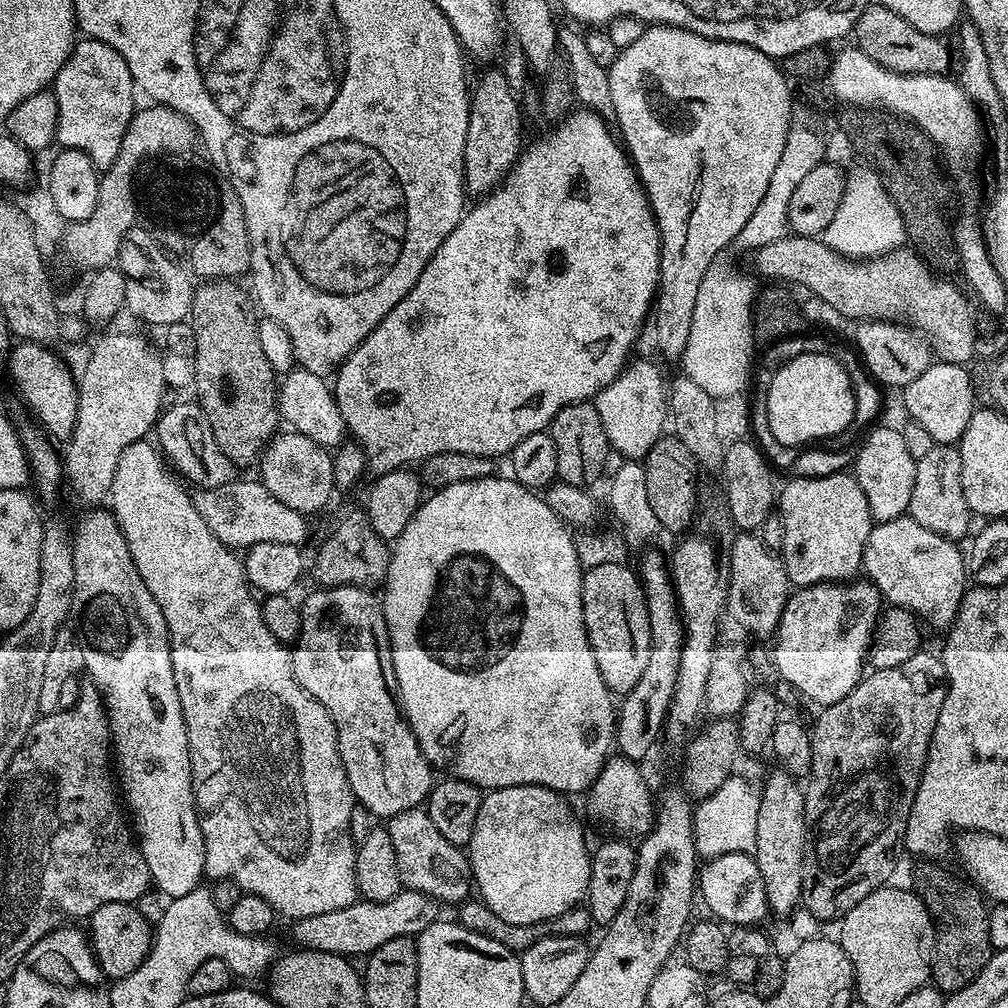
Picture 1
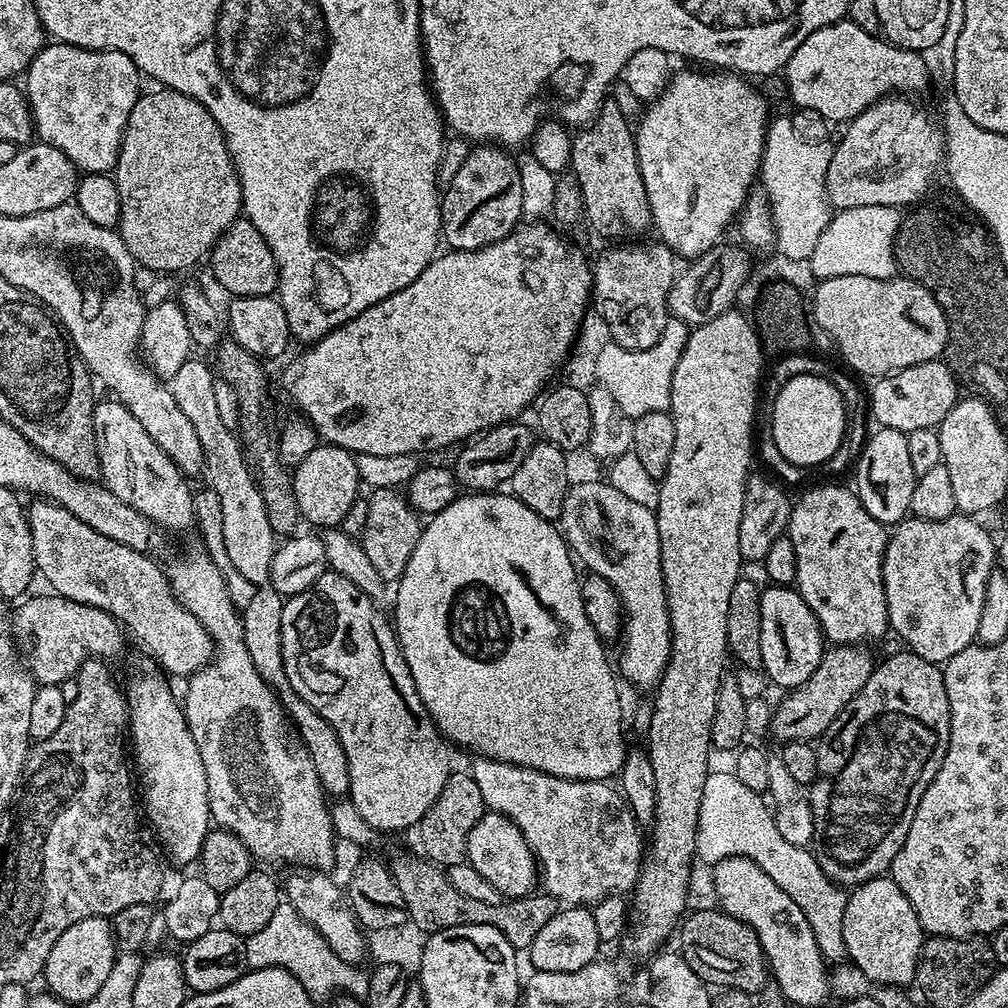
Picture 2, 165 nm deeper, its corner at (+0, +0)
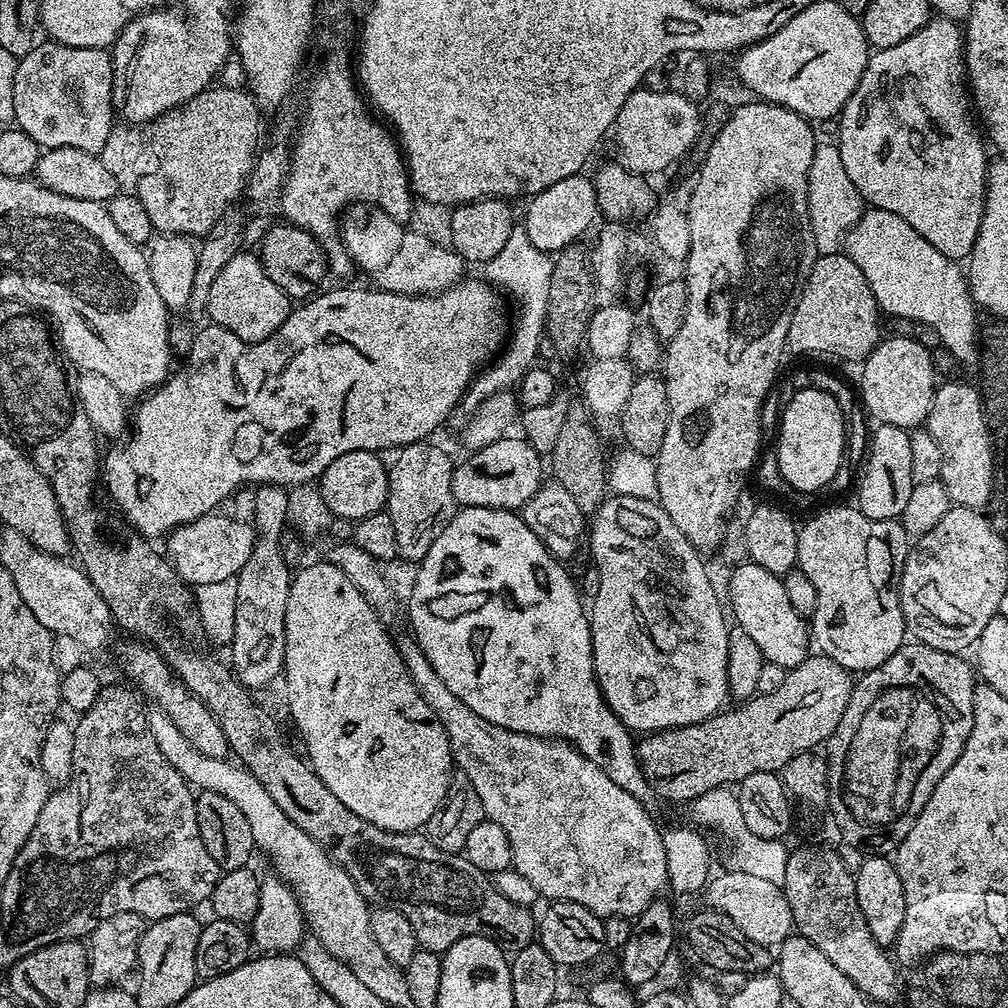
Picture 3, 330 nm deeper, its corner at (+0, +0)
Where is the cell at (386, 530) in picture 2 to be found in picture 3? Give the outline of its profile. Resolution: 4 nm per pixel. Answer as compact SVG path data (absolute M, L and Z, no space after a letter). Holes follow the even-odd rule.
M432 443L404 445L395 453L396 461L388 468L386 511L390 514L390 522L394 522L396 551L401 561L419 562L458 511L452 489L454 460Z

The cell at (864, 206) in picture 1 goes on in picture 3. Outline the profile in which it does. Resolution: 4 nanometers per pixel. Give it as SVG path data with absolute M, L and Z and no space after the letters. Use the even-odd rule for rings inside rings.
M869 207L858 218L858 222L848 231L842 245L843 251L852 259L854 266L862 270L870 290L874 294L881 313L892 316L901 316L904 320L917 320L928 328L936 331L938 339L944 343L944 348L956 360L961 360L964 366L970 365L972 357L972 331L978 328L976 321L977 305L972 293L968 291L966 272L955 260L947 260L933 244L926 242L906 218L898 218L890 210Z

